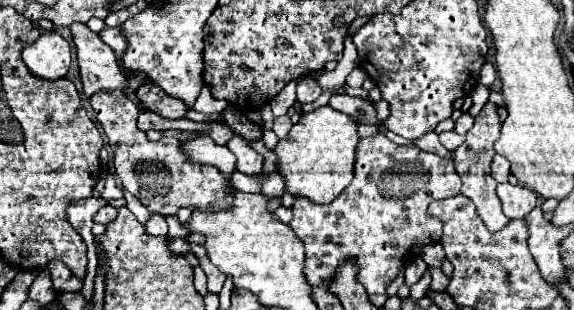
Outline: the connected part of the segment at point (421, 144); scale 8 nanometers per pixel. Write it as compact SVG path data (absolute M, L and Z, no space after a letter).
M430 132L418 140L414 140L414 144L426 152L432 152L432 154L438 154L438 156L444 156L444 158L452 158L452 152L446 150L440 140L438 140L438 134L436 132Z

